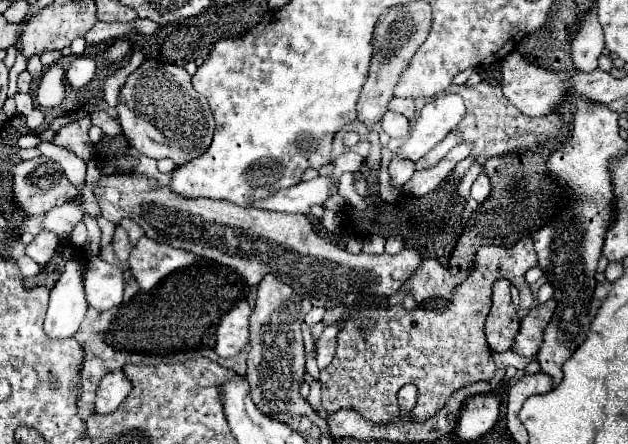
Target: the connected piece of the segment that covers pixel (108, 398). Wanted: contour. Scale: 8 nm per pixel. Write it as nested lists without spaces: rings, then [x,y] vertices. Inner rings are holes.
[[[121,369],[107,373],[97,387],[95,411],[113,413],[129,393],[131,393],[131,381],[127,379],[127,375]]]

